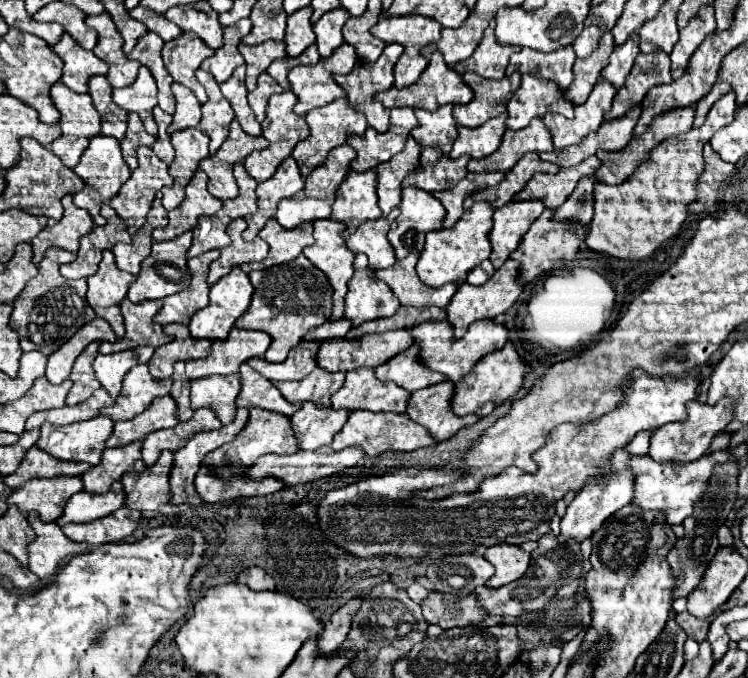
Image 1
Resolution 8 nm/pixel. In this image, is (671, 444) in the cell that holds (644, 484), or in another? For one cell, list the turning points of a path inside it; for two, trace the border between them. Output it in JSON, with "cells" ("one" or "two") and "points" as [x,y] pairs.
{"cells":"two","points":[[649,454],[651,455],[651,458],[655,460],[655,462],[660,462],[661,464],[688,464],[689,462],[698,460],[701,456],[705,455]]}

